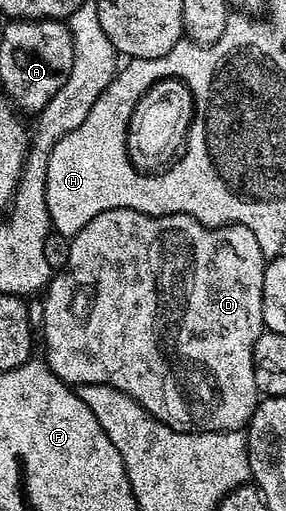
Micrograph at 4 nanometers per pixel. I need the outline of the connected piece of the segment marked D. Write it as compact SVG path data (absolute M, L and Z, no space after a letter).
M117 207L114 211L102 211L102 215L94 215L94 219L90 219L90 223L86 223L86 227L82 227L82 231L78 231L70 238L68 242L70 247L70 255L66 259L63 269L59 270L53 276L52 280L46 286L44 297L44 353L46 364L54 375L58 375L69 385L75 387L78 385L109 385L118 391L122 391L126 395L130 395L135 401L144 408L147 413L153 413L162 423L166 423L166 427L170 427L174 431L182 431L183 433L222 433L225 431L240 431L247 426L252 420L252 413L258 404L258 390L254 383L254 343L258 343L258 335L265 332L264 327L264 308L262 307L262 287L264 286L264 267L266 258L262 247L258 247L258 239L254 239L254 231L250 231L241 225L218 225L210 226L198 223L198 219L194 219L185 213L171 213L170 215L150 215L142 211L134 211L133 209L122 209Z

